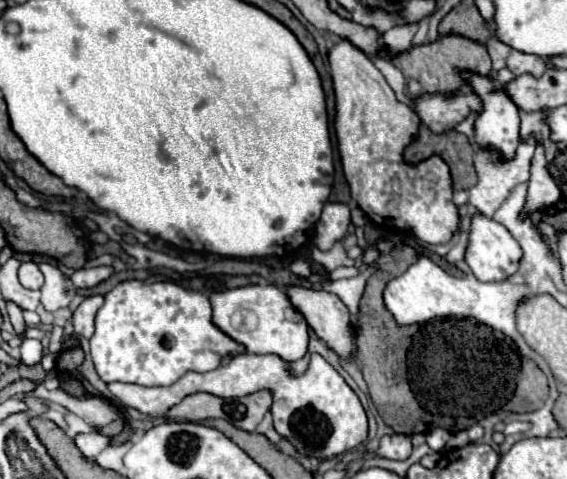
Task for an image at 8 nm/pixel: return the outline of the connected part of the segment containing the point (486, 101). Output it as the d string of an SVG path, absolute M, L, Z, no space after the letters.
M467 71L463 73L463 79L483 99L483 111L479 113L479 119L475 123L477 139L481 143L485 143L485 145L493 145L493 147L501 149L501 153L505 157L511 157L515 147L517 147L517 143L519 143L519 111L517 111L517 107L511 103L511 99L505 95L505 91L501 89L501 85L497 81L491 81L489 77L467 73Z

